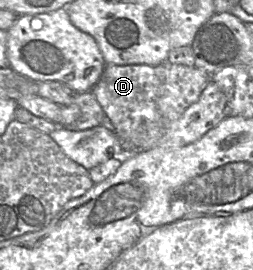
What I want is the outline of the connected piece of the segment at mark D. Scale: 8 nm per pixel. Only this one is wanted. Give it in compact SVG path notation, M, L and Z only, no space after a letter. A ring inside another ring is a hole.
M107 64L98 83L92 88L107 116L105 127L111 127L125 154L135 154L155 147L178 148L200 139L209 130L230 116L224 92L212 80L199 99L175 121L167 121L157 108L159 88L164 80L164 65Z

